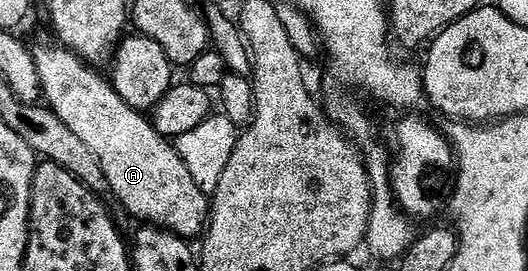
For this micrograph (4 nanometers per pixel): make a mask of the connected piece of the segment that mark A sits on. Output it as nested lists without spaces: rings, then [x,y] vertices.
[[[59,43],[37,44],[32,54],[34,63],[38,63],[40,92],[47,108],[58,115],[58,119],[62,119],[62,123],[66,123],[66,127],[70,127],[70,131],[74,131],[74,135],[78,135],[78,139],[90,147],[90,151],[94,151],[98,163],[102,163],[102,175],[106,175],[108,193],[116,196],[124,204],[125,211],[137,217],[140,223],[147,223],[157,229],[168,229],[185,239],[199,238],[210,220],[210,197],[200,190],[198,183],[194,183],[175,144],[163,137],[141,110],[124,102],[107,76],[99,77],[96,74],[99,72],[71,49],[65,49]]]

